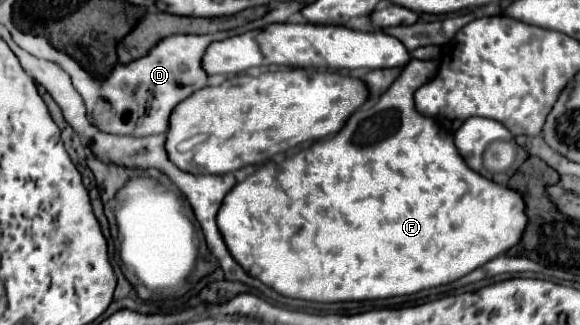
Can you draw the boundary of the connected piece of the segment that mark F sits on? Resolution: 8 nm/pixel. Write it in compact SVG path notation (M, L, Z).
M412 59L402 71L402 75L392 83L392 87L380 95L380 99L372 107L364 107L354 111L348 121L344 123L342 131L332 135L330 139L316 141L308 149L302 149L300 153L288 157L282 163L264 163L258 167L252 175L248 175L242 183L226 195L222 201L222 207L218 211L218 229L220 235L230 251L230 255L236 259L238 265L246 269L250 277L260 279L264 285L272 287L284 297L296 297L296 299L306 299L306 301L316 301L316 303L334 303L334 301L366 301L366 299L386 299L386 297L396 297L396 295L410 295L420 289L430 289L438 287L450 281L456 281L470 271L482 267L482 263L494 259L494 255L504 253L512 245L516 245L522 237L522 231L526 227L526 213L524 213L524 201L522 195L492 183L478 175L476 171L470 171L466 167L464 159L458 155L454 147L453 136L442 128L434 119L426 119L424 115L418 115L414 109L414 91L422 85L428 83L438 71L438 61L428 59L428 61L418 61Z

